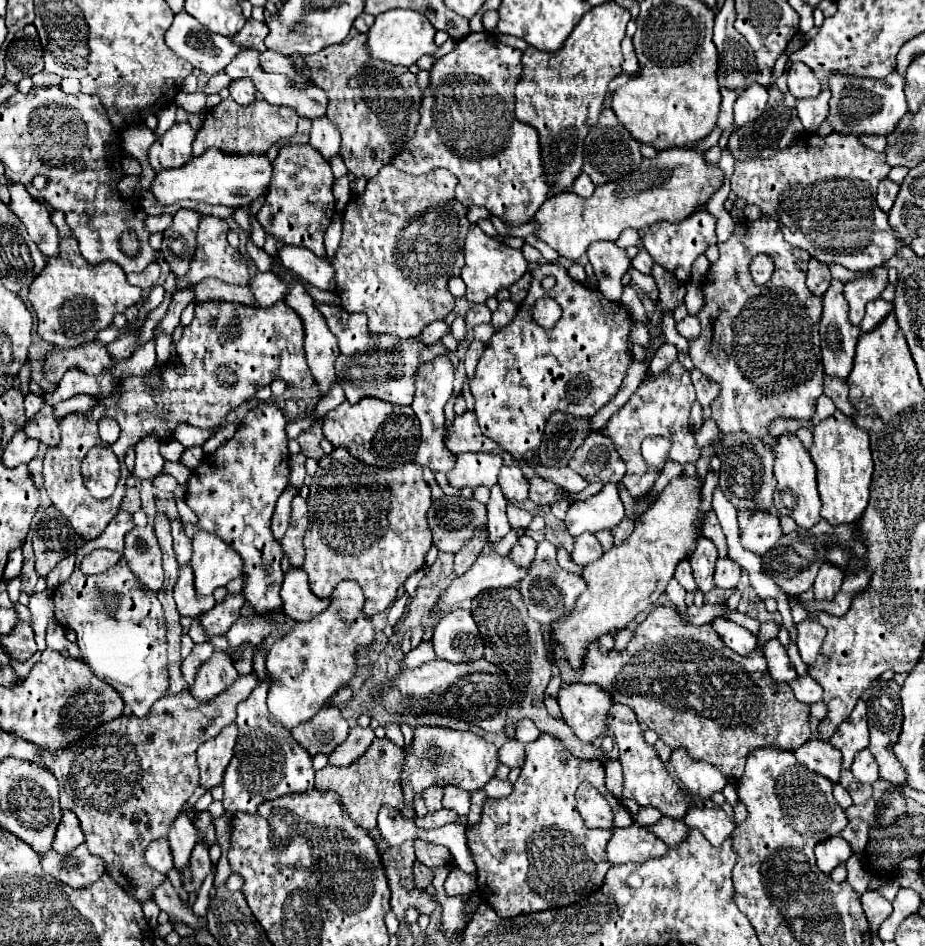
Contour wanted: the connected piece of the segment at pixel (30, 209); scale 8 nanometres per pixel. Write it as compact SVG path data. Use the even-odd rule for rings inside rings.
M9 185L9 209L23 221L29 237L37 243L45 257L59 255L59 231L51 223L51 211L41 201L29 197L25 185Z

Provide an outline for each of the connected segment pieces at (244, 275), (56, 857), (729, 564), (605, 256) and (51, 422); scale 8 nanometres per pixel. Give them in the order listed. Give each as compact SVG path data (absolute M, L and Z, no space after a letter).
M203 215L199 221L199 231L197 231L197 251L195 251L195 259L191 263L191 269L187 273L187 277L177 281L177 287L189 287L191 283L197 283L201 279L207 277L215 277L223 283L235 283L235 285L247 285L249 283L249 267L245 263L245 257L233 249L227 243L227 233L229 233L229 225L227 221L219 219L219 217L211 217L211 215Z
M79 845L65 855L49 849L45 855L39 855L39 859L49 875L71 887L85 887L103 875L103 861L93 857L87 851L87 845Z
M717 559L717 567L715 567L715 585L721 589L735 589L737 581L739 581L739 573L741 567L731 561L731 559Z
M601 241L591 245L591 249L587 251L589 263L595 269L595 277L599 281L599 291L611 299L611 301L619 301L621 293L623 293L623 285L621 285L621 277L623 273L631 267L631 259L627 257L625 249L617 247L611 241Z
M43 405L43 409L25 425L25 435L39 439L41 443L47 443L49 447L59 443L59 425L53 417L53 407Z

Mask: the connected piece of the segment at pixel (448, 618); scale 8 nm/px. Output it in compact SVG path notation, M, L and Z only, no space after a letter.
M465 609L447 613L433 633L433 647L439 659L451 663L467 663L483 657L483 639L479 629Z

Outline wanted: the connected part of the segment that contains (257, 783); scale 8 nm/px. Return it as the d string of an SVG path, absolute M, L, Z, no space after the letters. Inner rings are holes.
M257 685L253 693L237 707L237 727L239 737L235 745L235 755L225 769L223 777L223 805L227 811L243 811L255 813L257 807L265 801L291 795L291 793L307 793L313 791L315 769L309 753L291 737L291 733L271 717L267 711L267 689L269 685Z

